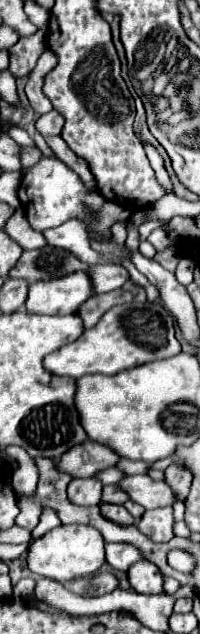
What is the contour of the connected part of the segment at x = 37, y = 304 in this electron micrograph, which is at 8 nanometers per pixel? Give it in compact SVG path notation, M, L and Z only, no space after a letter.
M75 271L59 279L31 283L25 309L33 315L69 315L75 313L89 295L89 275L85 271Z

